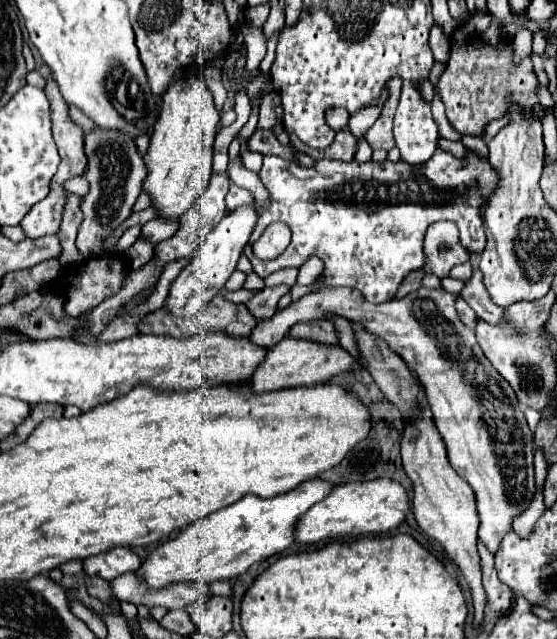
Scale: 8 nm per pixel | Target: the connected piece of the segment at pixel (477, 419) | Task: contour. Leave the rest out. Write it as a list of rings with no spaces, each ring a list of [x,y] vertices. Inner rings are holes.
[[[329,286],[329,288],[321,288],[319,292],[307,294],[297,302],[291,302],[283,310],[277,310],[273,318],[259,322],[249,338],[251,338],[251,342],[255,342],[259,346],[273,346],[281,338],[287,336],[287,332],[293,324],[325,318],[325,314],[339,314],[347,320],[359,322],[371,334],[383,338],[389,344],[389,348],[407,362],[409,370],[419,380],[423,394],[425,394],[425,400],[433,412],[435,426],[447,446],[449,464],[475,490],[479,520],[481,520],[479,540],[487,546],[487,550],[491,554],[495,554],[495,550],[499,550],[499,546],[501,546],[503,536],[513,530],[513,520],[529,508],[533,494],[535,494],[533,434],[525,422],[523,410],[517,412],[519,402],[517,402],[513,388],[497,370],[493,370],[491,362],[485,358],[485,354],[481,352],[481,348],[475,340],[475,332],[459,320],[453,304],[455,304],[455,294],[449,294],[445,290],[421,288],[417,292],[411,292],[403,298],[395,298],[385,304],[371,304],[363,298],[363,294],[359,294],[359,290]]]

